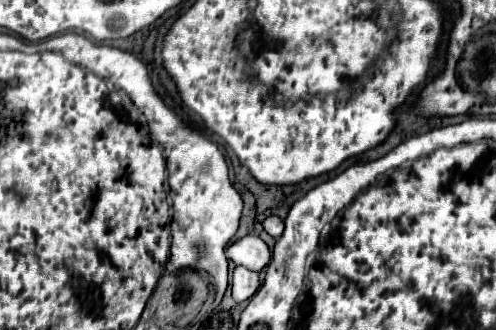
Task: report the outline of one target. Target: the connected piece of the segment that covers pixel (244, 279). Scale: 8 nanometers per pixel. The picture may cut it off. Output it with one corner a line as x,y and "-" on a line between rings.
236,267
234,277
232,277
232,299
236,303
242,303
250,299
260,287
260,277
258,273
246,269
246,267

